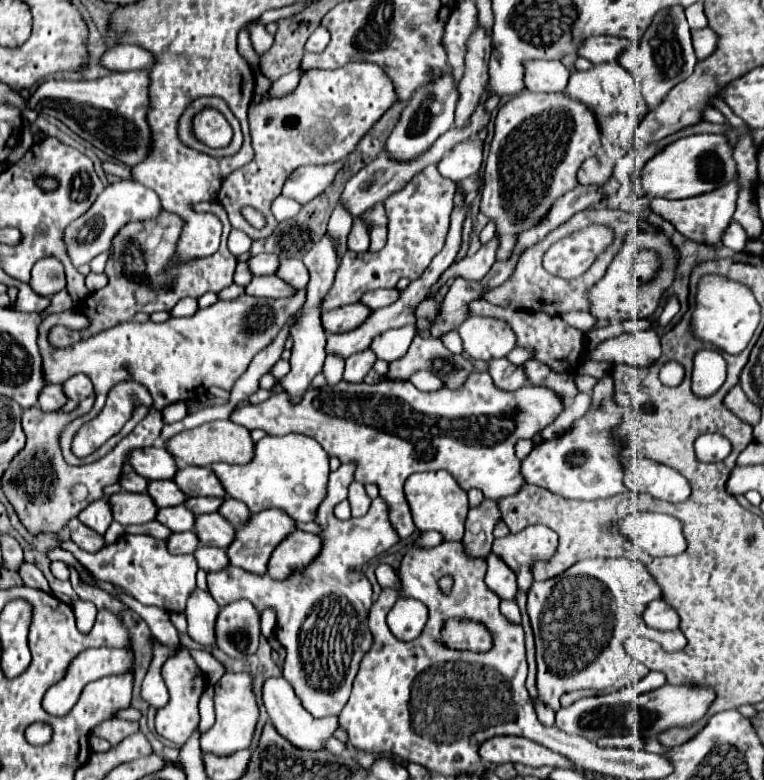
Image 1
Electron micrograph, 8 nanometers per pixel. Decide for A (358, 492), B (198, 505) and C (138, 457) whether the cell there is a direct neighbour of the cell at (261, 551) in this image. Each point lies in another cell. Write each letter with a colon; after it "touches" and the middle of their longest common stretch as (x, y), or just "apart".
A: apart
B: apart
C: apart

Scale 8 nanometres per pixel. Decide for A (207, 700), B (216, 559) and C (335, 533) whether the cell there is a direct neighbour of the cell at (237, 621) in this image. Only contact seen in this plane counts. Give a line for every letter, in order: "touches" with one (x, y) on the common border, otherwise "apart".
A: apart
B: apart
C: touches (243, 598)

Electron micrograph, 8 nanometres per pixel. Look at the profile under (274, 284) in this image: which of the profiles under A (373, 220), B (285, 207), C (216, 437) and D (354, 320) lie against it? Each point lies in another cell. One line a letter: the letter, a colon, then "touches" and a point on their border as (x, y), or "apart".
A: apart
B: apart
C: apart
D: apart

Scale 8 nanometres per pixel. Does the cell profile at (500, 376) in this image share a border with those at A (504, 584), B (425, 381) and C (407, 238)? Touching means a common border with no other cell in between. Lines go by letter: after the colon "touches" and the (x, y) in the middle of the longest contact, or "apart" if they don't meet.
A: apart
B: apart
C: apart

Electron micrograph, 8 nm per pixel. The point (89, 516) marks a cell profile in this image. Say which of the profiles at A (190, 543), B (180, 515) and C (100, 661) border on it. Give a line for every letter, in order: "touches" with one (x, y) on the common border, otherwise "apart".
A: apart
B: apart
C: apart

